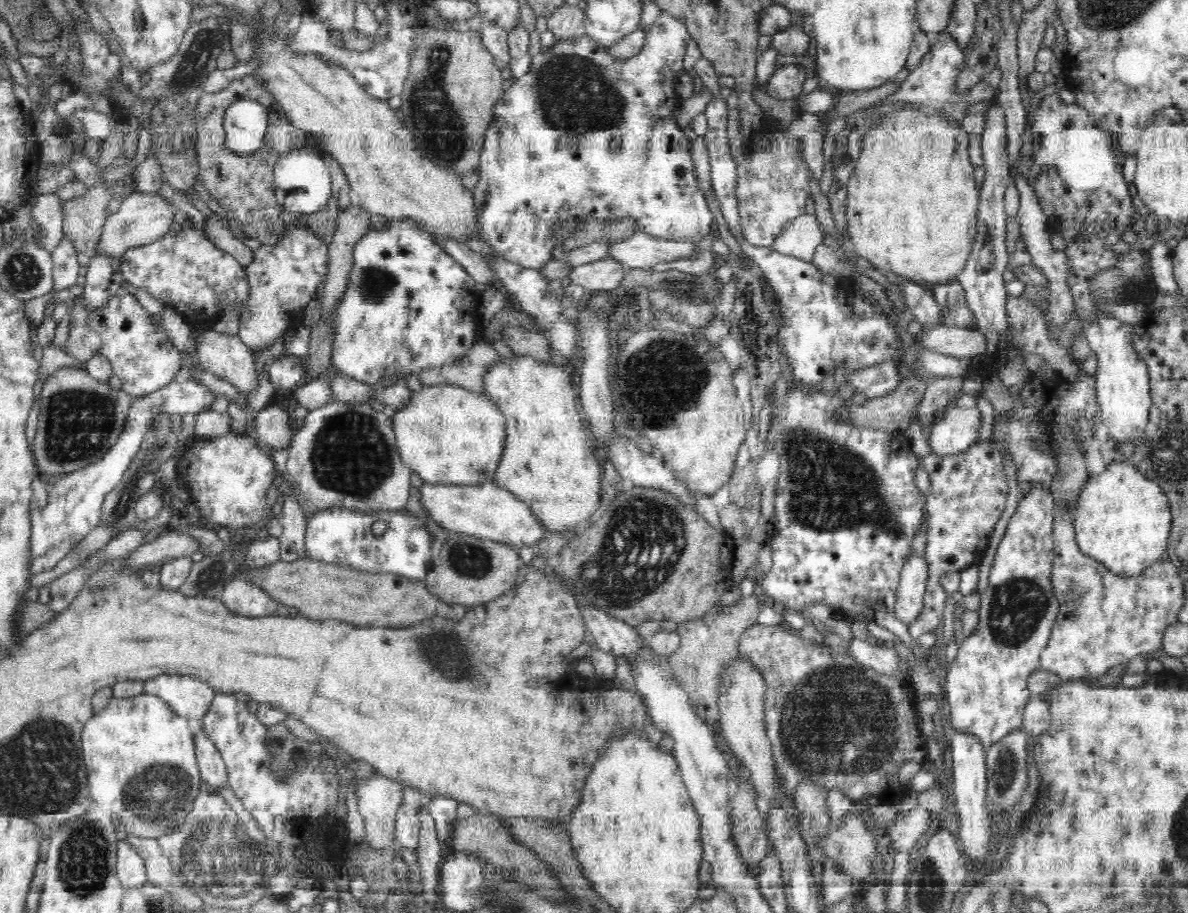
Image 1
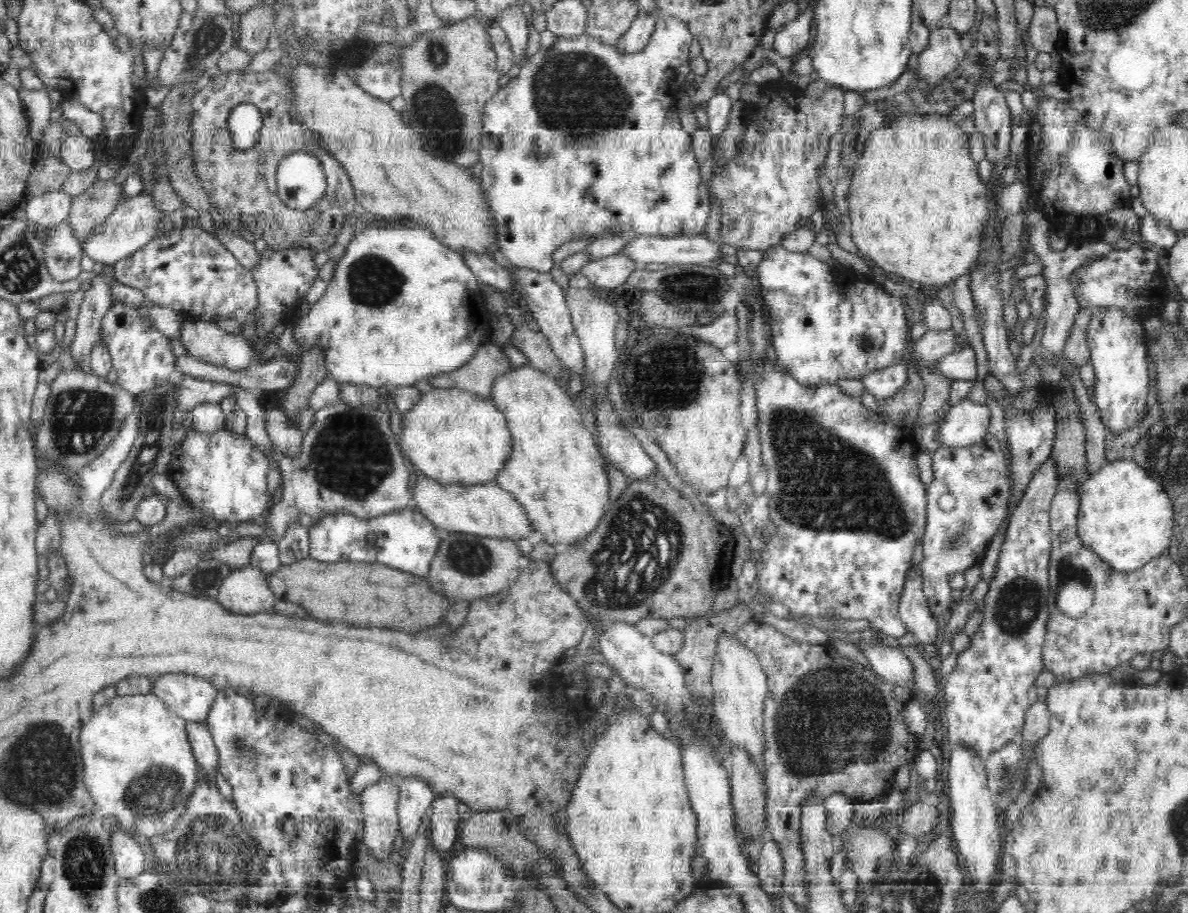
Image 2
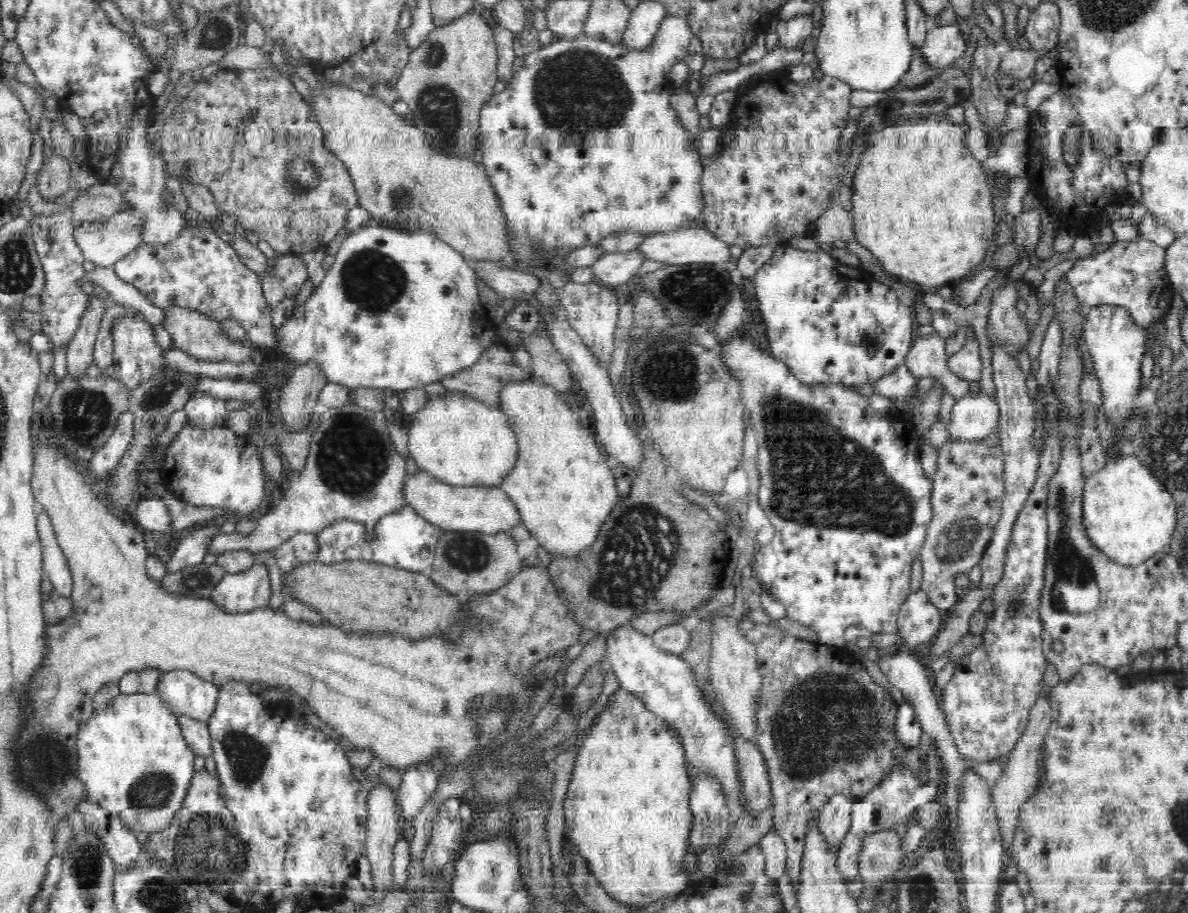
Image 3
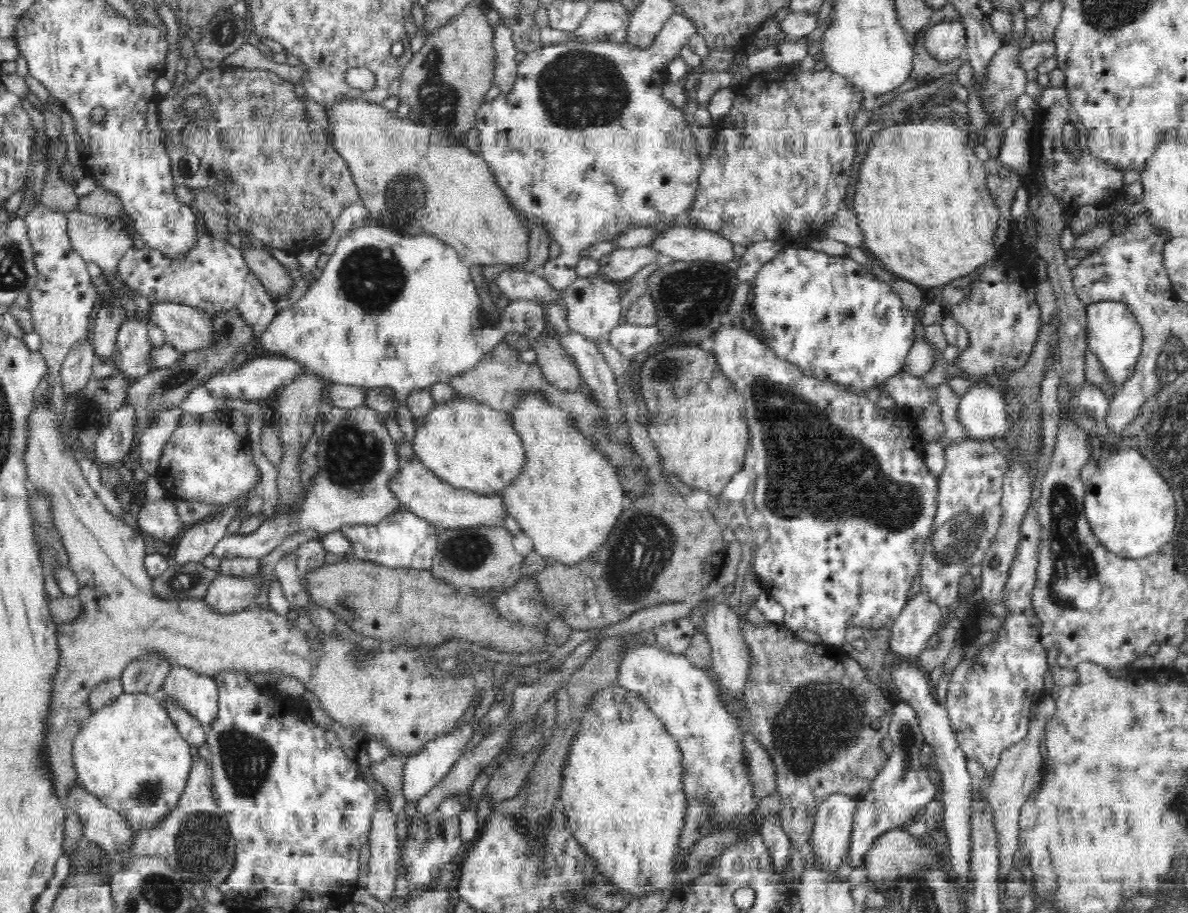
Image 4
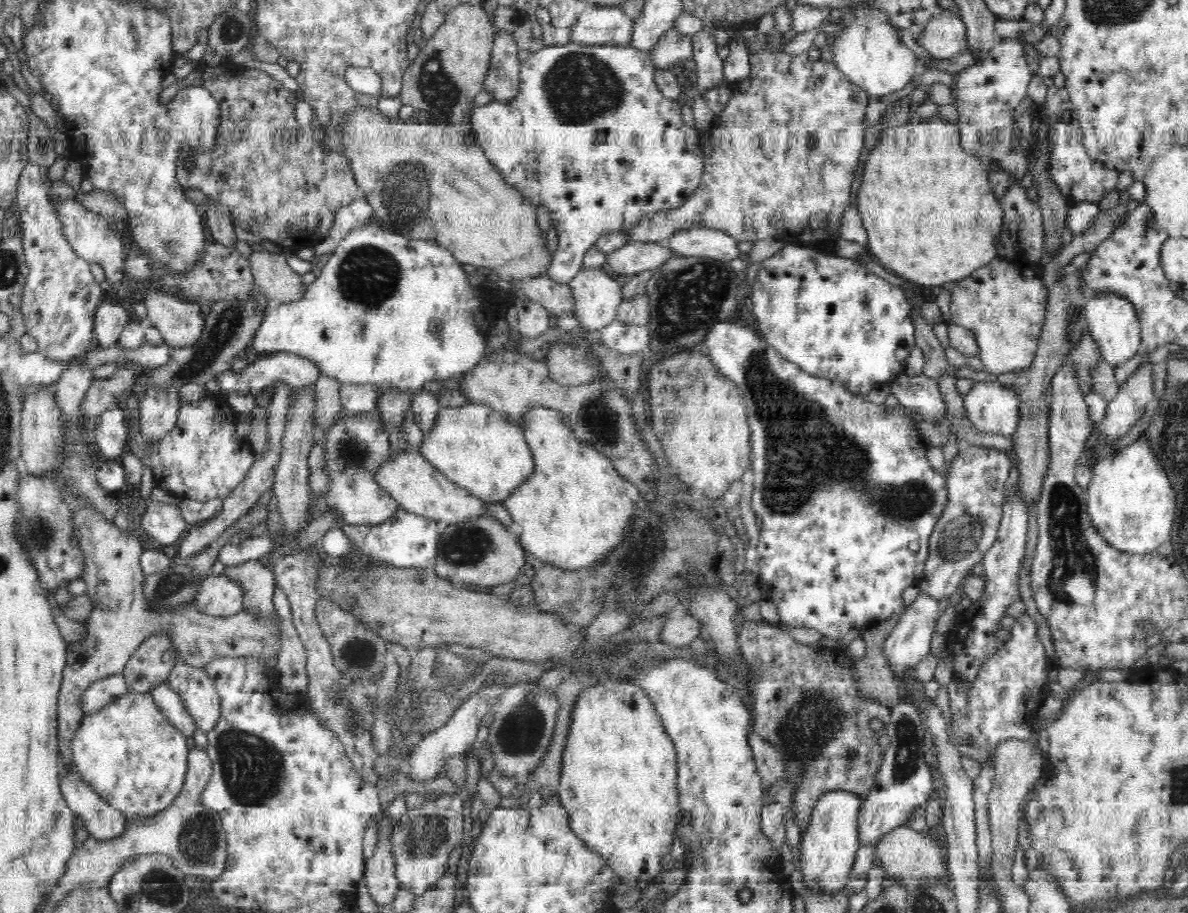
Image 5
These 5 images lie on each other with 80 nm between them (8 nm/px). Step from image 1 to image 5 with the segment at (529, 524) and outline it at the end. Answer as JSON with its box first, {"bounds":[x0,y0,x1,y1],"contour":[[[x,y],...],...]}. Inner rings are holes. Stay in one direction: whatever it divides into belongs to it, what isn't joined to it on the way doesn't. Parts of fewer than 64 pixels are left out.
{"bounds":[374,452,495,527],"contour":[[[402,452],[394,456],[390,464],[383,462],[375,469],[374,480],[386,494],[390,494],[400,507],[409,513],[435,520],[442,527],[458,524],[459,521],[471,520],[478,516],[495,518],[493,515],[488,515],[486,501],[472,496],[454,482],[446,479],[438,468],[426,460],[425,454]]]}

